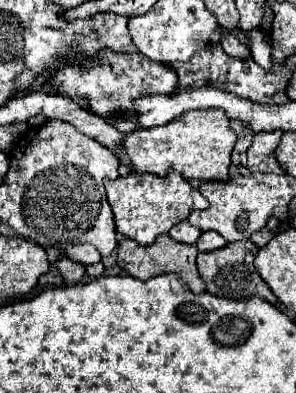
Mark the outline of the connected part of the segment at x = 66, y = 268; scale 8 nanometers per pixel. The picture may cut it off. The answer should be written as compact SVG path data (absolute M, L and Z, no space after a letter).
M61 257L55 261L55 267L59 269L65 283L79 283L85 277L85 267L81 263L73 263L67 257Z

